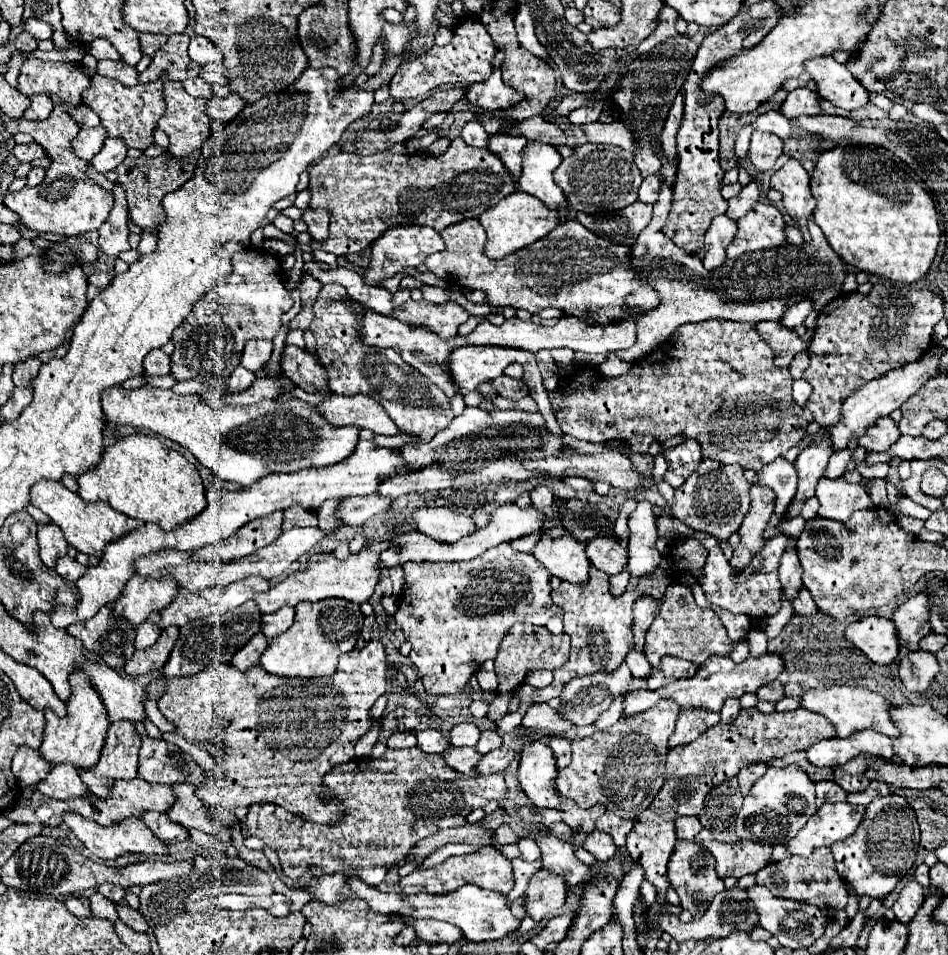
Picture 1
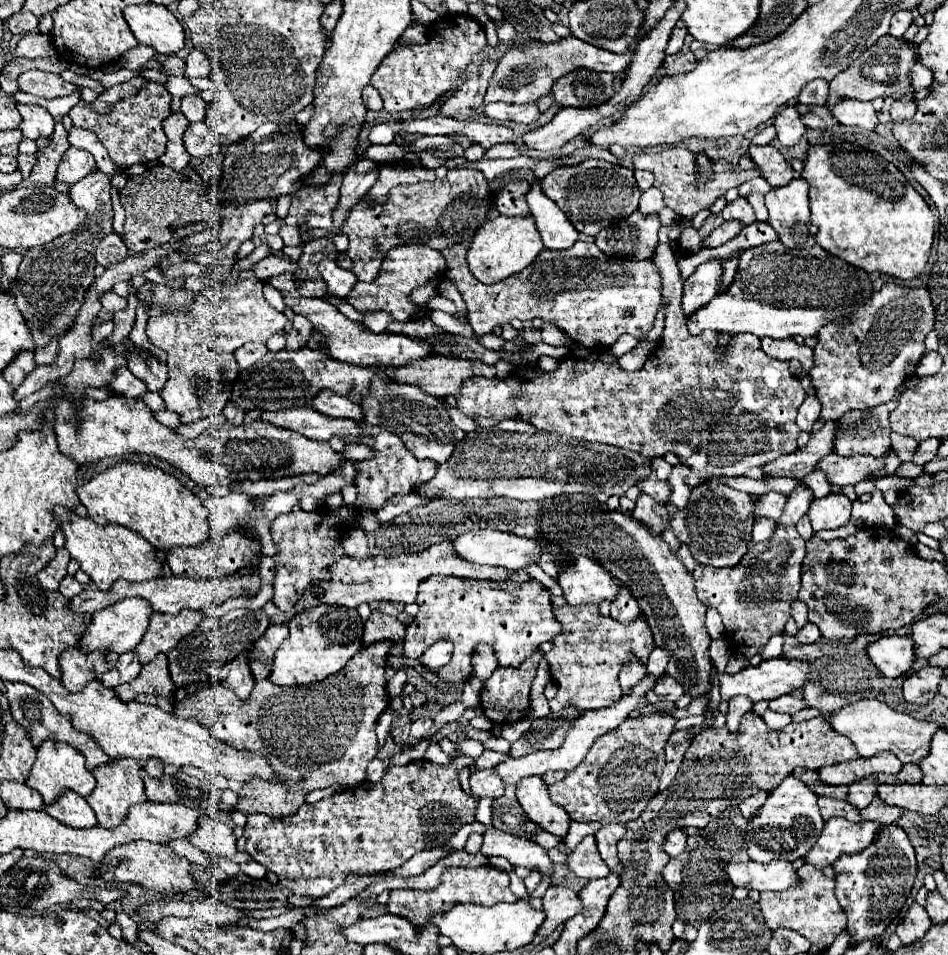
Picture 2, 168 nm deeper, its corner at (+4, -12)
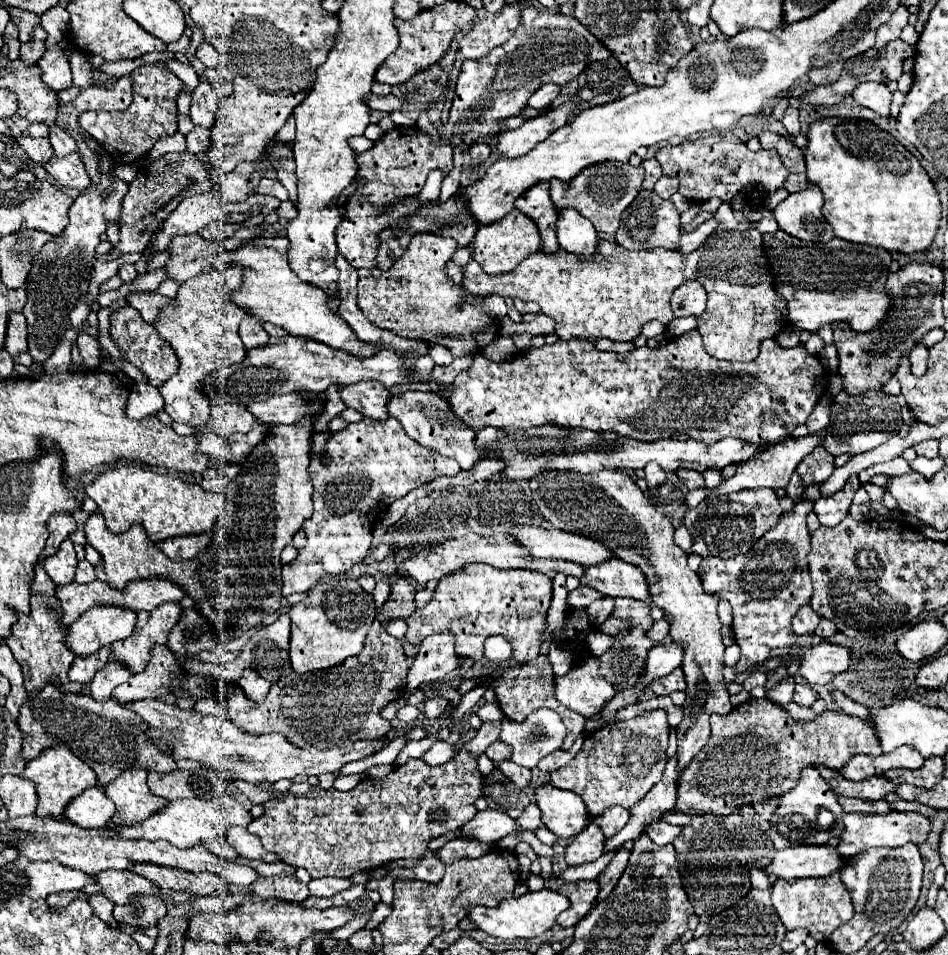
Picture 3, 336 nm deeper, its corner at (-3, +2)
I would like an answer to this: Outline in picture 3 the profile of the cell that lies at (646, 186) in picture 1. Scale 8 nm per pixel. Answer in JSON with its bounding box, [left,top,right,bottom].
[653,176,677,198]

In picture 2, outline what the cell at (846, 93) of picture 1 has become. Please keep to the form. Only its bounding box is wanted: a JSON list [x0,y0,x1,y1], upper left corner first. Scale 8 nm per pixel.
[832,100,878,130]

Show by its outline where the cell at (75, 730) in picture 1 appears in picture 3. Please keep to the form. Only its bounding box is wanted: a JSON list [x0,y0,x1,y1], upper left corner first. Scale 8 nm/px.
[21,744,97,818]

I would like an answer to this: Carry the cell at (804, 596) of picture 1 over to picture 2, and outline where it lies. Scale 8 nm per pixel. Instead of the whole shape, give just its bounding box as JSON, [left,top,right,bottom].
[796,622,820,644]

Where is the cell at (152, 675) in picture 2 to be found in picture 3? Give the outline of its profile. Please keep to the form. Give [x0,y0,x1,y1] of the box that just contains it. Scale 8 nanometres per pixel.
[113,644,183,702]

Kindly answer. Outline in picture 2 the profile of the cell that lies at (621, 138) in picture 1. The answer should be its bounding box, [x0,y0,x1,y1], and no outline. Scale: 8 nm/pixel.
[634,148,762,218]

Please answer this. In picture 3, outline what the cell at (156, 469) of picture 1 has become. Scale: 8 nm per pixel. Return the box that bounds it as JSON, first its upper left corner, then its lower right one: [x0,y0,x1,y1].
[85,464,225,542]

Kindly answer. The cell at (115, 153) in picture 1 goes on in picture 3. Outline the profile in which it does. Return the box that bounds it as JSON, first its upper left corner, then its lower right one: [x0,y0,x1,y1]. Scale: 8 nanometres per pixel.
[23,172,127,362]

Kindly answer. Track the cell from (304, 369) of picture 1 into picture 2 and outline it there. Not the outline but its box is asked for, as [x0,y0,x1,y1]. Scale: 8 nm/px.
[312,390,364,422]

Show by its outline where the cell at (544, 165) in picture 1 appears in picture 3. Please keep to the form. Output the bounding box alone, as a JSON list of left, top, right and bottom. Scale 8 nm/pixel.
[557,208,597,254]

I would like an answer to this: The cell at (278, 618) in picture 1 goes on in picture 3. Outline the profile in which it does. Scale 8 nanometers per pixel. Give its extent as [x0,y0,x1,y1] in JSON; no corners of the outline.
[185,614,291,682]

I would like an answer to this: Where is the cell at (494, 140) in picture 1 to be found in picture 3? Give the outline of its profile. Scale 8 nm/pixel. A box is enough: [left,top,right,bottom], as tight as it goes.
[515,182,559,252]

